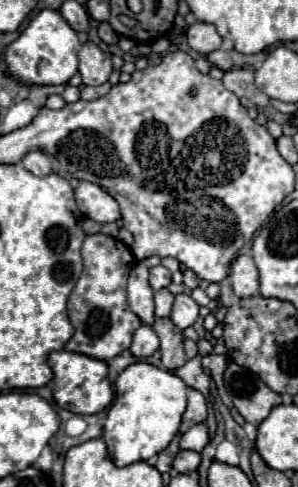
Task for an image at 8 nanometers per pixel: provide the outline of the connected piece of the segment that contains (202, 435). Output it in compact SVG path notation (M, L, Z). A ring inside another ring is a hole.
M199 424L199 426L193 426L189 432L185 432L181 436L181 448L183 450L195 450L195 452L201 452L209 442L209 432L207 432L207 426L205 424Z

